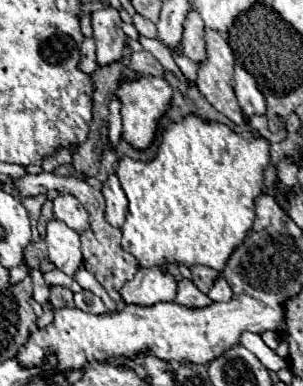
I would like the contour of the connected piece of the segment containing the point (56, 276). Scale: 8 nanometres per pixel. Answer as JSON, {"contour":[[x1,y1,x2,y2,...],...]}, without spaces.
{"contour":[[50,270,50,272,44,272,44,280,50,284,50,286,62,286,62,288,68,288,68,290,72,290,72,292,78,292,78,288,80,288,80,284,74,280,74,278,70,278,70,276,66,276,64,272,60,272,60,270]]}

